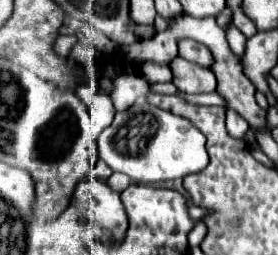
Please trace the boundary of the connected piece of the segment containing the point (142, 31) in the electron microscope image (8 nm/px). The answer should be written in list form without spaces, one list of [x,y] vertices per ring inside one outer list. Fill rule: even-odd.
[[[131,23],[131,31],[133,31],[133,35],[137,37],[137,39],[153,39],[155,35],[157,35],[157,29],[155,29],[155,25],[135,25],[135,23]]]

